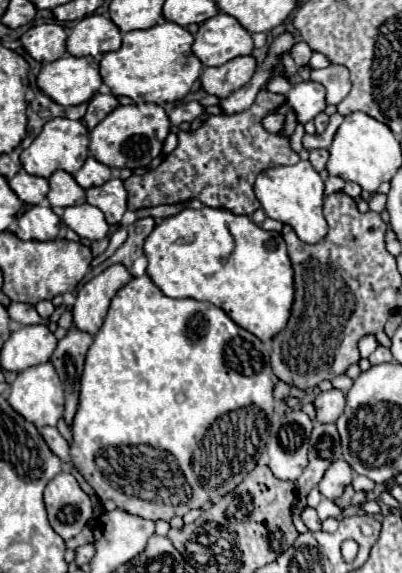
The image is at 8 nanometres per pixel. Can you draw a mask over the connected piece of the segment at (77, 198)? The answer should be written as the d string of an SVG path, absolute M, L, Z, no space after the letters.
M56 171L56 173L50 177L48 201L50 201L50 207L52 207L52 209L62 211L62 209L66 209L66 207L84 203L84 201L86 201L86 193L84 193L84 189L74 181L74 177L72 177L70 173Z

